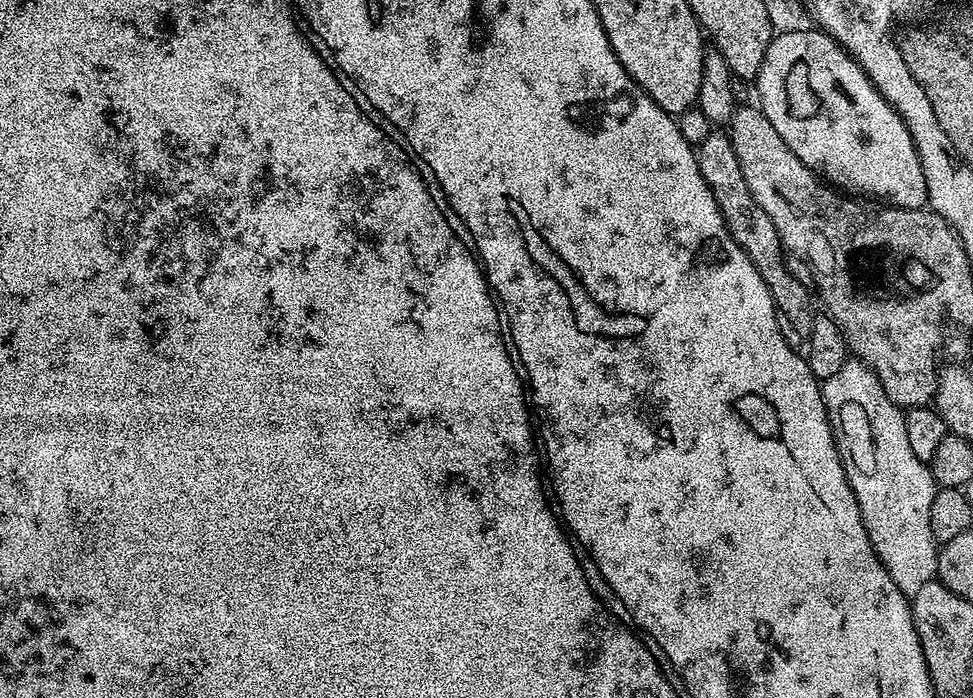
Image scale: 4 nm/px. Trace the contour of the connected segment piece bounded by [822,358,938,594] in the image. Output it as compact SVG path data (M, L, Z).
M849 358L846 362L846 366L842 366L842 370L838 370L838 374L833 374L831 378L823 380L822 391L824 393L824 405L828 411L828 421L832 423L832 433L836 439L836 448L840 452L840 460L844 463L844 473L850 482L850 486L854 490L854 498L860 507L862 522L866 526L868 537L874 546L874 550L878 554L878 558L882 562L882 566L886 566L886 570L890 574L890 578L894 578L898 590L902 590L905 594L911 594L922 590L922 586L926 586L926 582L930 582L936 576L938 545L934 537L930 534L930 506L934 502L934 494L938 490L938 485L936 479L932 476L931 467L929 467L925 461L919 460L919 458L914 455L914 450L910 450L910 441L906 438L904 412L886 394L886 390L882 390L882 382L880 379L878 379L866 365L860 363L860 361L855 358Z

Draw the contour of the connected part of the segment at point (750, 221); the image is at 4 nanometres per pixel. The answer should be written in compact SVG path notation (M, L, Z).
M714 130L696 148L698 170L702 170L702 178L710 186L714 198L720 207L724 225L734 242L754 262L758 274L762 274L762 282L770 290L776 303L776 314L780 318L780 329L793 346L803 345L810 338L810 330L814 319L812 312L813 293L802 282L798 282L790 274L786 249L780 242L778 230L774 230L774 222L758 202L754 202L754 194L746 186L746 178L742 178L742 166L738 166L738 154L734 154L732 137L727 131Z

